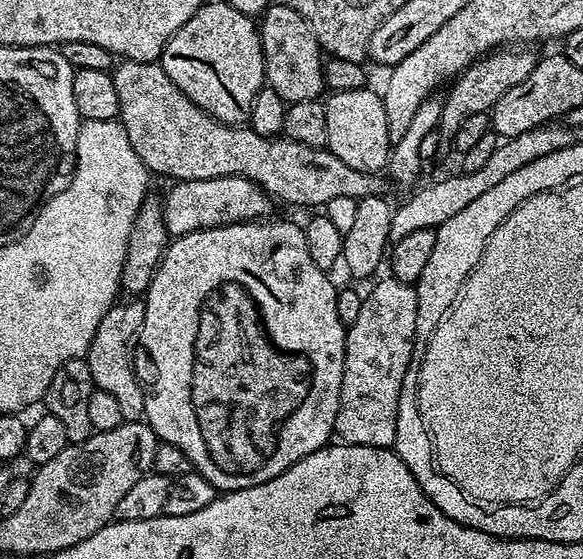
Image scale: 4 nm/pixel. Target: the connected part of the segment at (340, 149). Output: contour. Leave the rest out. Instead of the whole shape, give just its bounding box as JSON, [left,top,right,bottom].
[324,86,391,174]

